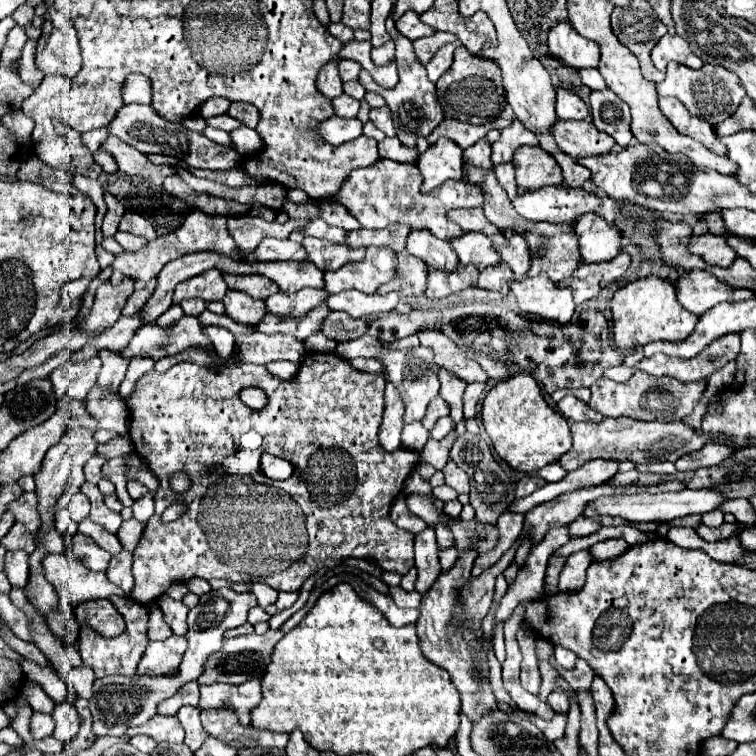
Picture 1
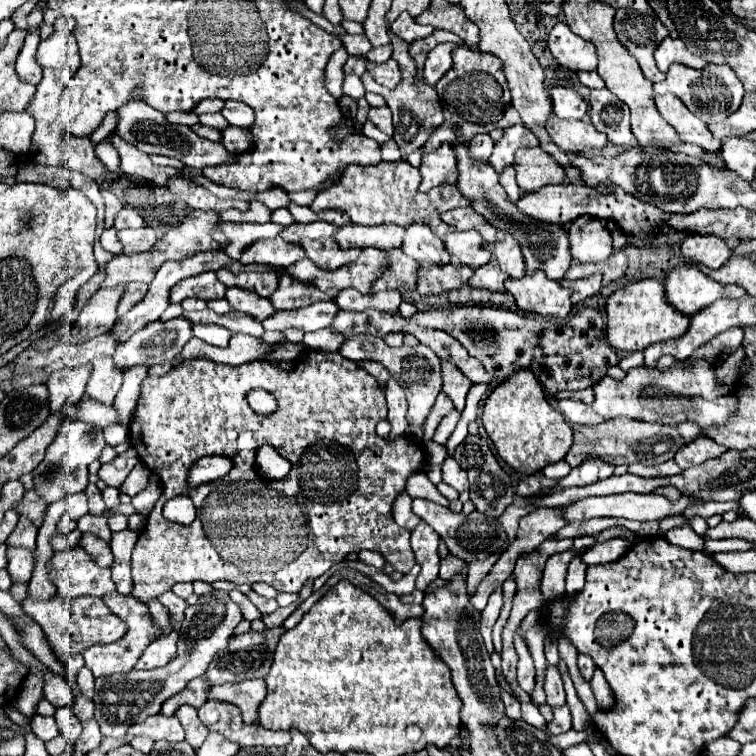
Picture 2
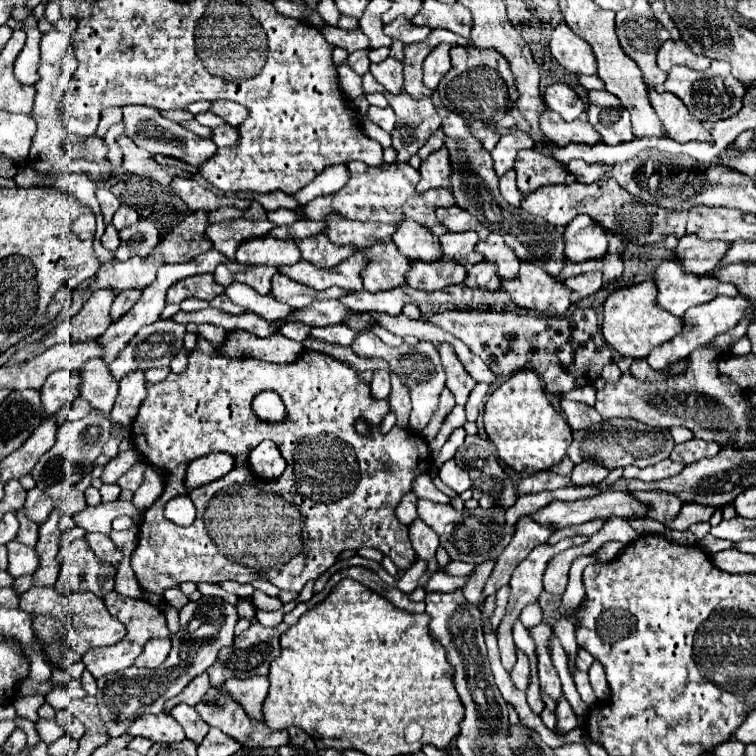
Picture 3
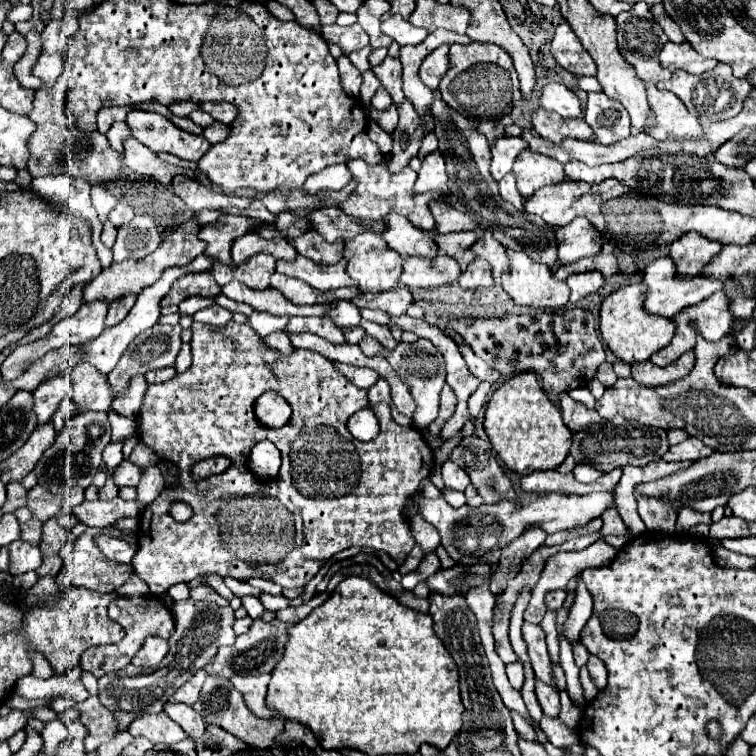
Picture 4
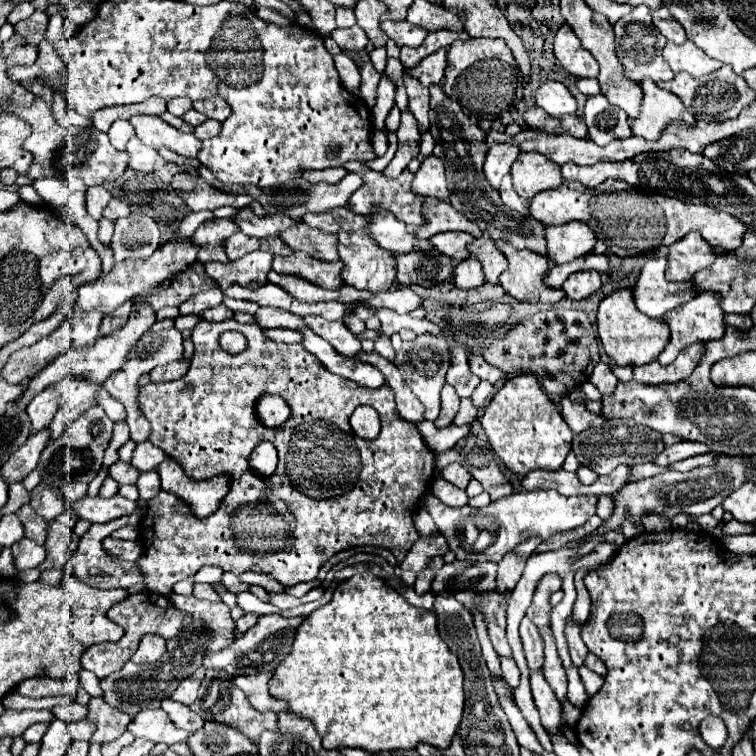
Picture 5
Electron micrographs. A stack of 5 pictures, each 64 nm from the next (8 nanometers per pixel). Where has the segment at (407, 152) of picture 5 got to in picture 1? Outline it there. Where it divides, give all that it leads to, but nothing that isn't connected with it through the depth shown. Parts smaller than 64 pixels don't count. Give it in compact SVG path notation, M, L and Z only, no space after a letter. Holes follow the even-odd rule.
M388 18L386 22L386 30L392 38L392 42L396 44L396 64L398 64L398 74L400 74L400 82L392 88L392 90L384 90L382 98L386 100L388 108L392 110L392 118L394 118L394 128L396 128L396 136L400 140L402 146L406 148L416 148L416 142L420 136L430 136L430 132L444 120L444 110L438 102L436 96L436 86L428 80L424 66L418 64L414 50L412 50L412 42L408 38L404 38L396 28L394 22Z

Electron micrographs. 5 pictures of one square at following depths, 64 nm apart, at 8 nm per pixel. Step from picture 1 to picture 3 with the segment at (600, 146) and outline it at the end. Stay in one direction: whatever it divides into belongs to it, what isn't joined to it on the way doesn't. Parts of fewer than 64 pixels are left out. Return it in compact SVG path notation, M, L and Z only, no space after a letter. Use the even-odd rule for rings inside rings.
M546 110L540 116L540 130L552 144L598 144L600 136L594 132L594 128L588 124L588 120L572 120L564 122L562 116L556 112Z

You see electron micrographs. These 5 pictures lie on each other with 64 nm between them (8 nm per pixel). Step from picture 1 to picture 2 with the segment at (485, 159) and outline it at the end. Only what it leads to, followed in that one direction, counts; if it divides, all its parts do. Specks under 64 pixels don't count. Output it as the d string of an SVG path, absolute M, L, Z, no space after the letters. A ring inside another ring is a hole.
M476 134L470 142L470 154L478 158L490 158L492 148L494 148L494 140L490 138L490 134Z

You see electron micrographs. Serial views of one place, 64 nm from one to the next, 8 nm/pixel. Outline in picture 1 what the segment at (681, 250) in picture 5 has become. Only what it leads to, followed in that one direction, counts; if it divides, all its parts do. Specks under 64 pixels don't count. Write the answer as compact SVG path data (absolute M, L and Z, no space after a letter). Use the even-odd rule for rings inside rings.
M710 232L694 234L690 238L688 252L700 256L702 260L706 260L712 266L722 266L722 268L732 264L732 260L736 258L736 252L726 244L726 238L724 236L714 236Z

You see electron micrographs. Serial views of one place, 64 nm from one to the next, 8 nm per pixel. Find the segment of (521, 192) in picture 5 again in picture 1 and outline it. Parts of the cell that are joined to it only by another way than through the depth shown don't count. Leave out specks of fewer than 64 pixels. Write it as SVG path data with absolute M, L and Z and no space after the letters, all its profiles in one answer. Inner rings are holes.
M518 148L512 160L516 168L516 182L522 190L538 190L550 184L562 184L562 170L558 162L542 148Z

